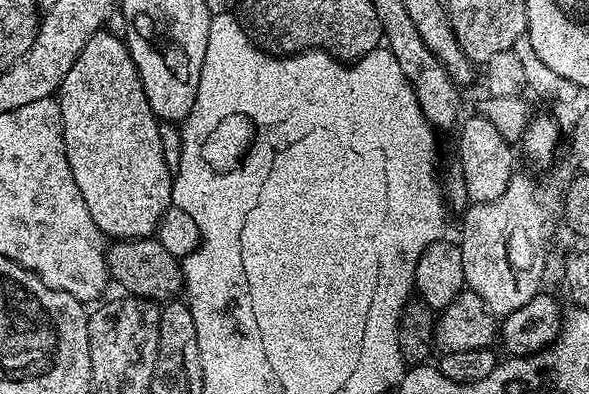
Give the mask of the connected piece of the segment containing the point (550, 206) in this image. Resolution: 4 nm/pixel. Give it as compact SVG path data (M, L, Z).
M516 172L512 176L509 188L497 200L471 202L462 211L463 239L458 239L457 245L465 272L465 286L466 289L477 292L481 300L485 300L492 314L506 316L517 312L517 308L529 304L529 300L533 300L533 296L537 296L544 289L547 253L551 250L551 237L555 234L555 225L560 225L562 212L561 190L555 186L538 186L523 172Z

